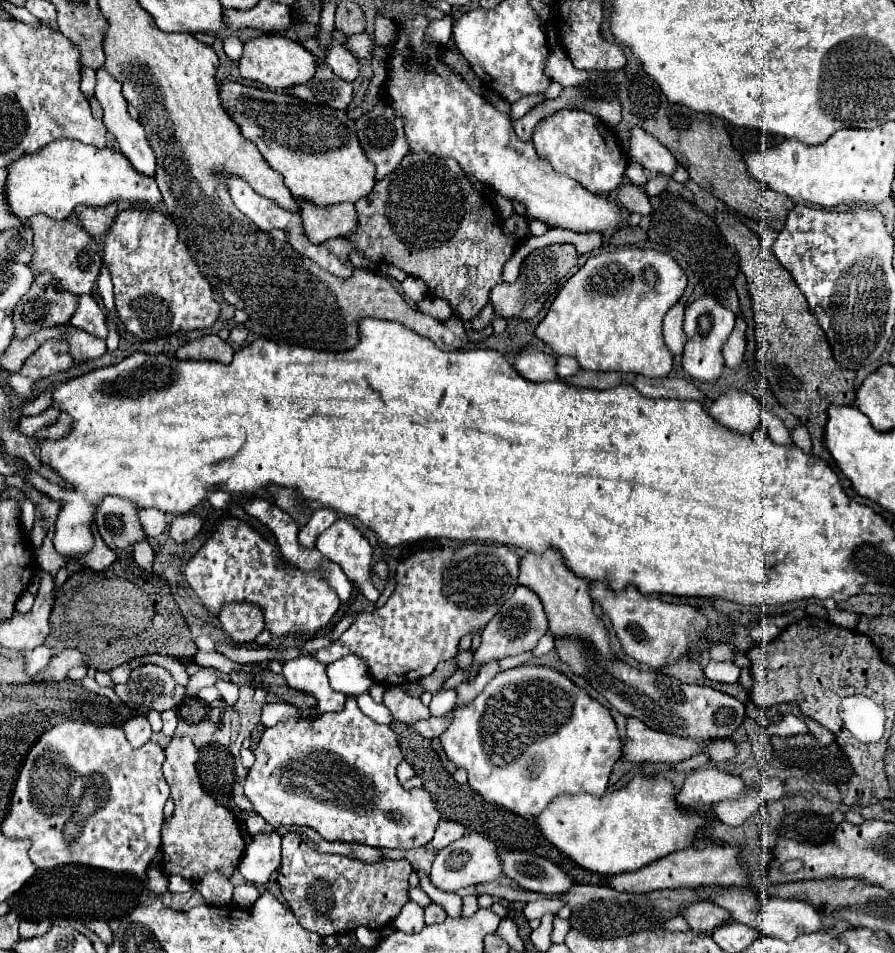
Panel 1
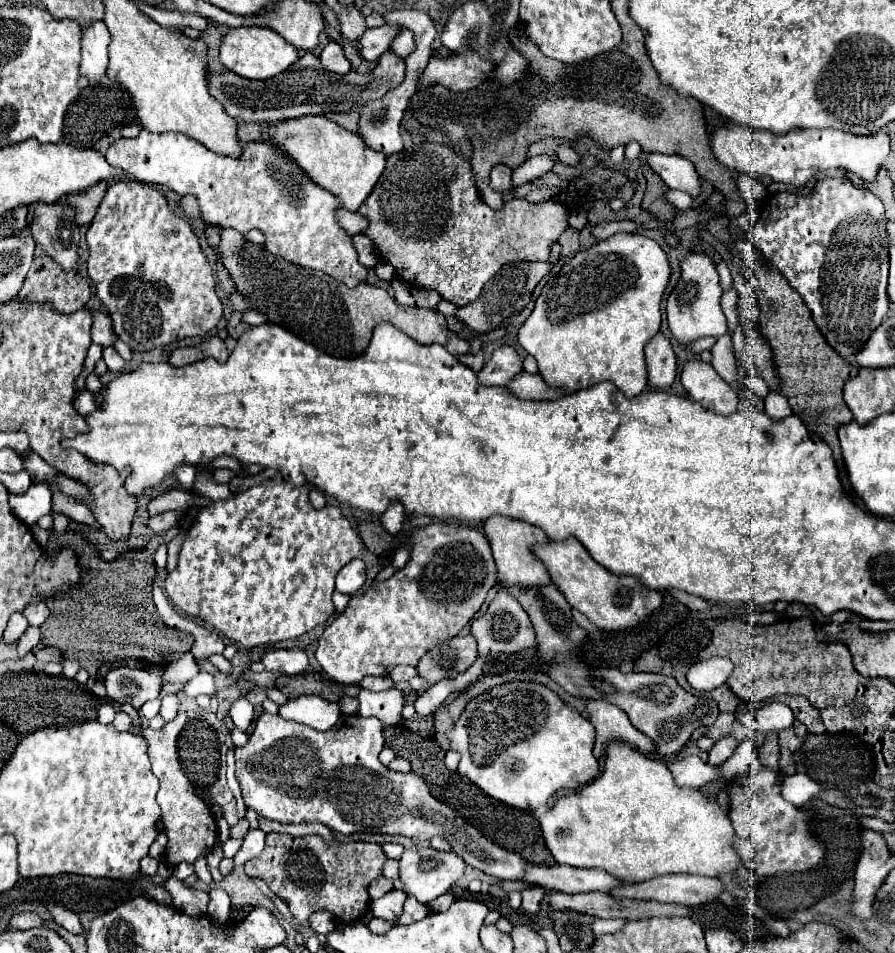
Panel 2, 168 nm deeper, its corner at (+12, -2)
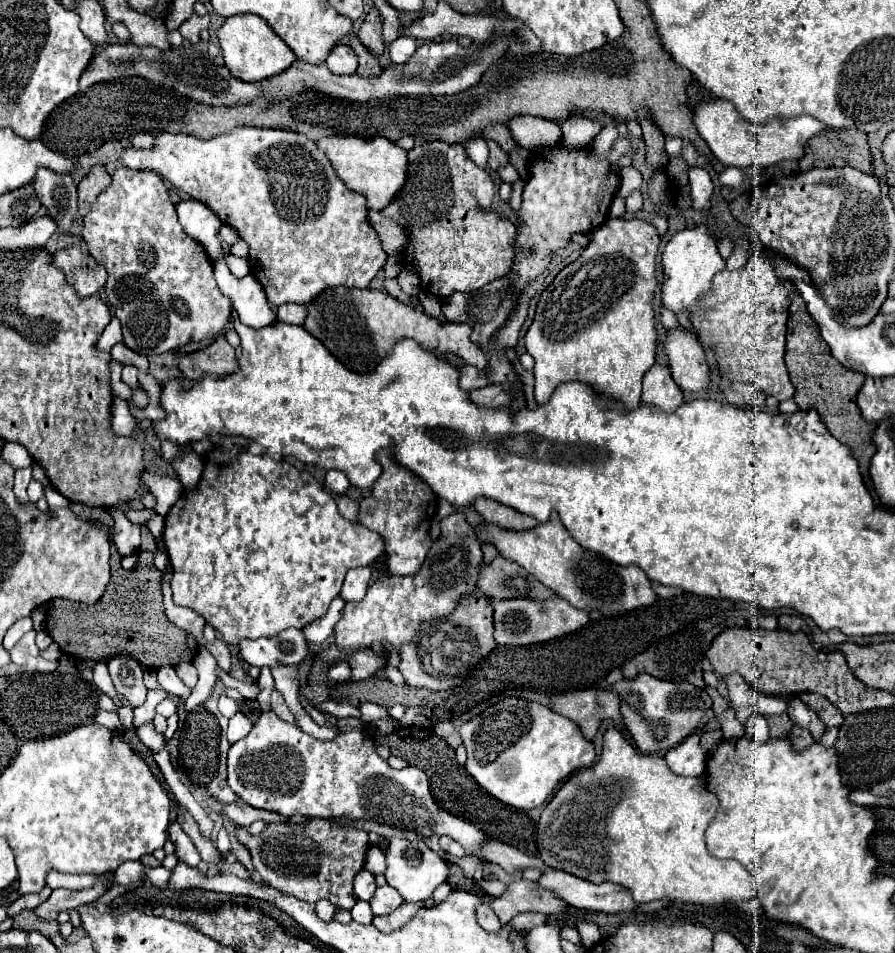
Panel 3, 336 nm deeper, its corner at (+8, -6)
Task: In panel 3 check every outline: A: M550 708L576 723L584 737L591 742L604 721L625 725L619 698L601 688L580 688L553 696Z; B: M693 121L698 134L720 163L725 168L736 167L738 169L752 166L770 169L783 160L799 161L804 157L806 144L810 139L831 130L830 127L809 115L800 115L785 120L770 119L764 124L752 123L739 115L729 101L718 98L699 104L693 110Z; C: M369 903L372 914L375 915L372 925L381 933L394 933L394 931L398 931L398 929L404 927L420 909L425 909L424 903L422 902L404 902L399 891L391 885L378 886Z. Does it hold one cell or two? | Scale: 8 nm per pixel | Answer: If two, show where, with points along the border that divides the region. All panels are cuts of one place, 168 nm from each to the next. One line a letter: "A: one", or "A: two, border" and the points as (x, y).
A: one
B: one
C: two, border (405, 902), (390, 914), (375, 916)

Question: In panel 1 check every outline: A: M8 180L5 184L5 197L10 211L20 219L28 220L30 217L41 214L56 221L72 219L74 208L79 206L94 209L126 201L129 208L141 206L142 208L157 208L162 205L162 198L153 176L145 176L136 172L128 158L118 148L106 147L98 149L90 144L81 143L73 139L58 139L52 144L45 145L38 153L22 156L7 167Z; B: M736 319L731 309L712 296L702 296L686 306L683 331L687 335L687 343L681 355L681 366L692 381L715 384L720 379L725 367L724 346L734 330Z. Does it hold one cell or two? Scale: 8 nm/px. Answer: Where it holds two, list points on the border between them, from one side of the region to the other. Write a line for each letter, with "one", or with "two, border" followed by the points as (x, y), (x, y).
A: one
B: one

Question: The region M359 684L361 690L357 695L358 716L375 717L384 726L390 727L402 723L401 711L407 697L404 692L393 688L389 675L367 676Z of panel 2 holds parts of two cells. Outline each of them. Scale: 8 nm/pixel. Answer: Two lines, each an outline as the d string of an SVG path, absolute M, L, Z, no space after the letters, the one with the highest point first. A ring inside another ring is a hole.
M389 675L367 676L359 682L361 688L379 692L393 689L393 681Z
M361 688L357 695L358 709L356 714L362 717L375 717L384 726L396 727L402 723L401 711L407 699L404 692L399 689L374 692Z

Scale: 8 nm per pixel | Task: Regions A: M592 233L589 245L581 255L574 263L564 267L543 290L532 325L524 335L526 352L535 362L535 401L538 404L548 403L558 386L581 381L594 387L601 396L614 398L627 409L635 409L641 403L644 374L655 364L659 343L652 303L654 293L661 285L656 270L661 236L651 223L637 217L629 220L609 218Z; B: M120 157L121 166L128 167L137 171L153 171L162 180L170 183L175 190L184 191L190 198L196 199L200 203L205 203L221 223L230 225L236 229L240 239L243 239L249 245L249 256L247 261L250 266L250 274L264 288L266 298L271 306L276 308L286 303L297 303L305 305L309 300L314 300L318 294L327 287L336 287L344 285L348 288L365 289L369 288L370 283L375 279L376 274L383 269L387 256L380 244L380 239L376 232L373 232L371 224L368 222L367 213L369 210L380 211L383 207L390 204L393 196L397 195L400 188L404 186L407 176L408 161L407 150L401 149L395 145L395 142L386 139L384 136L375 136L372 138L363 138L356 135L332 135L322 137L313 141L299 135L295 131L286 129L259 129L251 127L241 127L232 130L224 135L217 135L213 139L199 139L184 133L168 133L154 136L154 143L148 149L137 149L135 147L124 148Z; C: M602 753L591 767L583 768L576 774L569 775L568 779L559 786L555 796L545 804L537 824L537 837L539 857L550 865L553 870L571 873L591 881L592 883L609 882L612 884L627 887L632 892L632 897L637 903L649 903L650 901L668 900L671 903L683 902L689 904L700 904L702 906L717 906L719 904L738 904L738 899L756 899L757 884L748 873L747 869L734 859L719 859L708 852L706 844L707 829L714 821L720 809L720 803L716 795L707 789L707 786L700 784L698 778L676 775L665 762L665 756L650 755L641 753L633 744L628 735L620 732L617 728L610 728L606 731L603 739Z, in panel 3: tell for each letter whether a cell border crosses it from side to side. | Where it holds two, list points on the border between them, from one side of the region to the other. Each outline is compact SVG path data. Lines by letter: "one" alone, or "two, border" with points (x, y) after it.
A: one
B: two, border (316, 142), (315, 145), (324, 154), (340, 181), (349, 190), (359, 192), (369, 209)
C: one

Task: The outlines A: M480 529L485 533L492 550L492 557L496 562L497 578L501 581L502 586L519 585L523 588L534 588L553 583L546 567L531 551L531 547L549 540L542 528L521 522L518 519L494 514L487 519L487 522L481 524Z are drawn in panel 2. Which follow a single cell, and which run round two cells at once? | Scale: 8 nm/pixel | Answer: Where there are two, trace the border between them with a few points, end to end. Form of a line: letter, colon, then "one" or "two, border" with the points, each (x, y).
A: one

